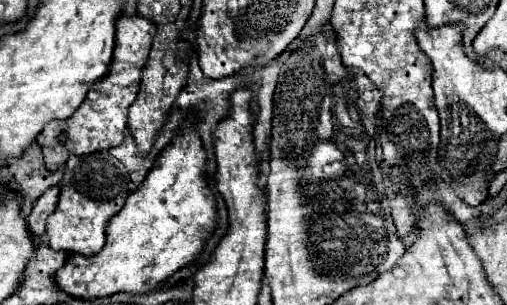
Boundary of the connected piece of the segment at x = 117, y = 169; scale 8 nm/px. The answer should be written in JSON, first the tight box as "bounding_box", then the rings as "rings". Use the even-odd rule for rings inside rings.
{"bounding_box":[48,149,130,255],"rings":[[[106,149],[88,155],[70,155],[64,165],[64,177],[60,183],[60,201],[56,211],[48,217],[48,239],[52,249],[68,253],[96,255],[104,247],[108,221],[124,207],[130,189],[130,177],[124,165],[112,157]],[[86,175],[86,177],[76,177]]]}

